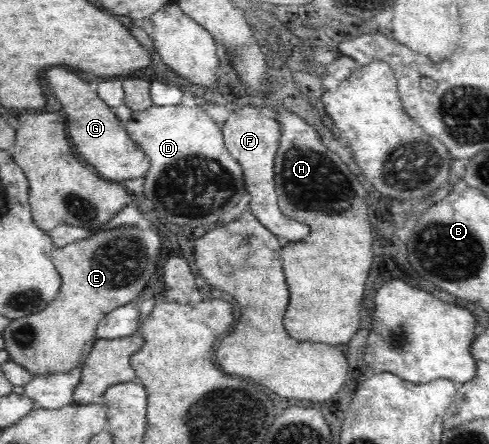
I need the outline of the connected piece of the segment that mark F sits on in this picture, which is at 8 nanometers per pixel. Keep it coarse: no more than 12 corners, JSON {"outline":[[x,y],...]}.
{"outline":[[267,110],[233,111],[225,147],[243,170],[249,210],[277,237],[310,229],[278,206],[280,129]]}

